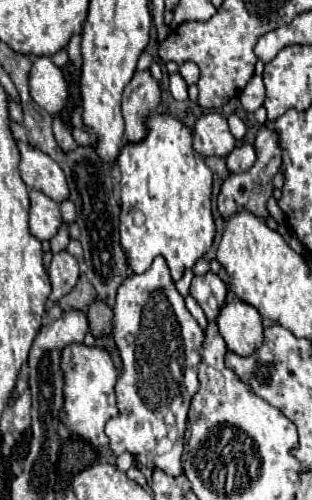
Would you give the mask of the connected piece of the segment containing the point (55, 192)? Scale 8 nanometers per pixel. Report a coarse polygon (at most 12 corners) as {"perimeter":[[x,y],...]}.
{"perimeter":[[19,142],[19,172],[29,190],[57,204],[67,178],[47,154]]}

